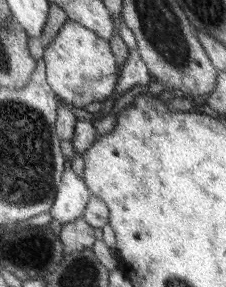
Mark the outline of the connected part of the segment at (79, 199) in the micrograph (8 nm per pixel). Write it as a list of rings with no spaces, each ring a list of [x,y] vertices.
[[[65,165],[49,214],[60,227],[81,217],[90,197],[85,183]]]

